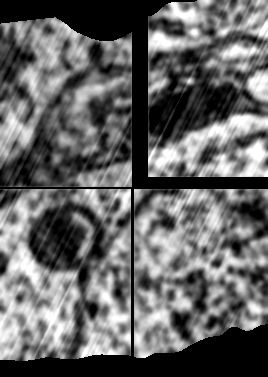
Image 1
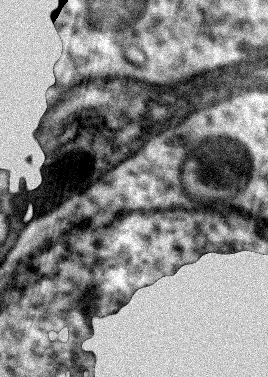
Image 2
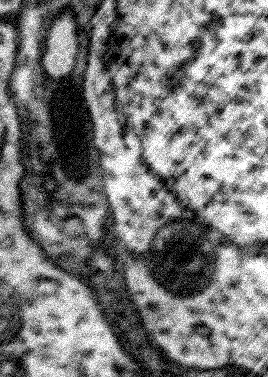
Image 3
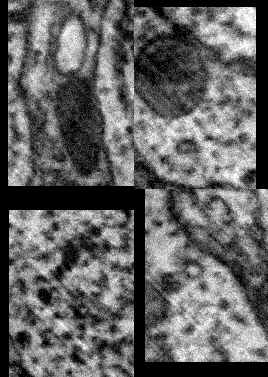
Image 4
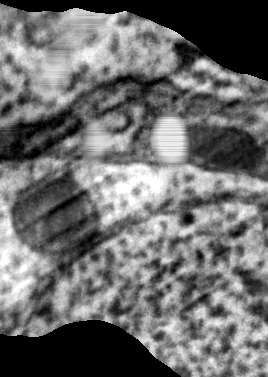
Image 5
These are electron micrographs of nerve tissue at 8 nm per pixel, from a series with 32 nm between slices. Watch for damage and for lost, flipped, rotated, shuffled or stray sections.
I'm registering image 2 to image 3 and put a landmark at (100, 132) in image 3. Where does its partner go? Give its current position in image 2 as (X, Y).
(70, 207)

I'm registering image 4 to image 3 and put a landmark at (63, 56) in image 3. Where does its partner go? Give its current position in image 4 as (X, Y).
(71, 53)

